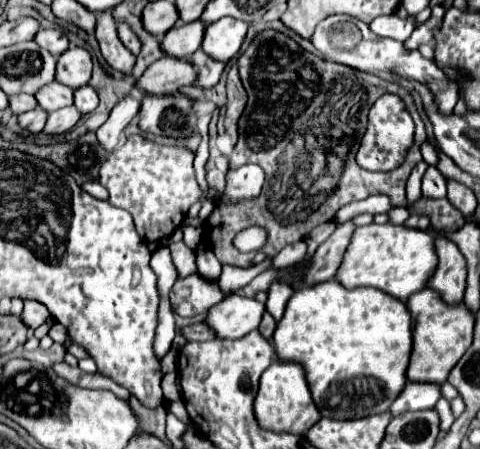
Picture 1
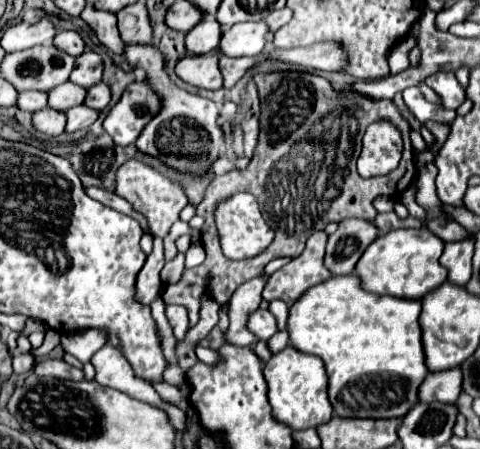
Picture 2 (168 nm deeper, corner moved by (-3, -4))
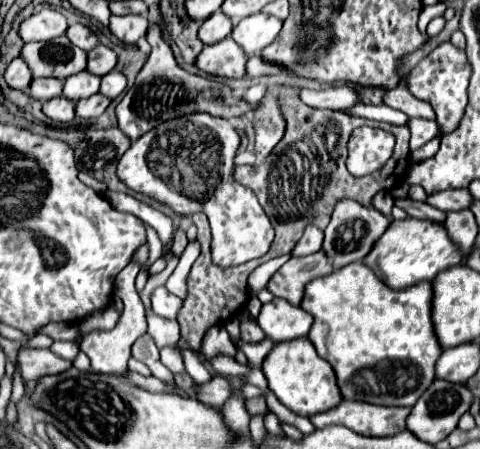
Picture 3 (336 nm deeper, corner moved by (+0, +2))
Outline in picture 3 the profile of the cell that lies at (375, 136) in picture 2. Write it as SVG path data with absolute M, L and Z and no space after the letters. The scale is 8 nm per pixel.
M360 127L352 131L348 151L348 171L354 177L362 177L384 167L384 163L392 157L394 137L384 129Z

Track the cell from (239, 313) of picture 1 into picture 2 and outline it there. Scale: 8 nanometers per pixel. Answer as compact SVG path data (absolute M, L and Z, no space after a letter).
M263 309L255 311L255 315L251 315L251 319L249 319L249 329L251 329L259 339L263 339L263 341L271 339L271 337L279 331L275 317L273 317L269 311L263 311Z

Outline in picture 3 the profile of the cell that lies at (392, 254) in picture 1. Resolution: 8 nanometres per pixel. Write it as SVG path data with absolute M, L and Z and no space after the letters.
M408 217L404 220L393 220L376 247L372 247L372 253L368 253L362 263L368 265L390 289L406 289L420 281L432 281L440 271L458 265L460 259L462 253L450 241L444 225Z

